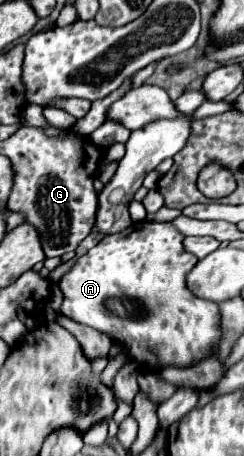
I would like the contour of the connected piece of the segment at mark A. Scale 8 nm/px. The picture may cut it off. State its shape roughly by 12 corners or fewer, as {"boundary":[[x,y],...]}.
{"boundary":[[170,224],[106,236],[60,314],[148,370],[214,356],[218,304]]}

